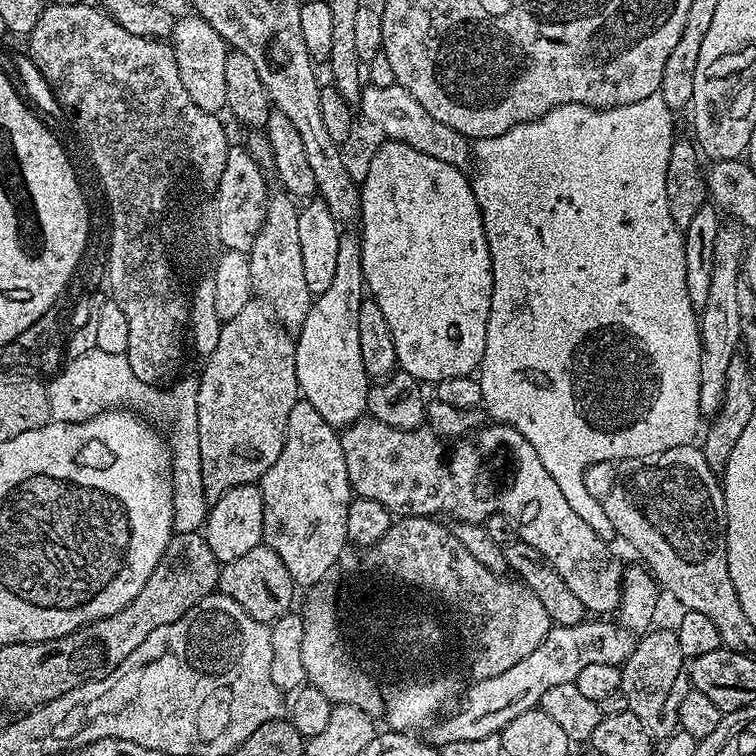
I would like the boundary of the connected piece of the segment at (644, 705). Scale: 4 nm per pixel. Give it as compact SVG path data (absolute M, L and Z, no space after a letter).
M649 630L635 641L630 658L626 658L620 669L620 690L628 703L628 711L633 712L646 726L646 730L652 735L653 741L663 742L677 731L678 706L682 704L682 698L690 690L690 681L686 671L686 657L682 654L682 646L678 646L678 638L675 631L656 632Z

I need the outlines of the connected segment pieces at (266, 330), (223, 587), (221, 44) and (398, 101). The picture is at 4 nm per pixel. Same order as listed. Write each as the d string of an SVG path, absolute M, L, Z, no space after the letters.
M253 302L246 305L235 318L223 321L218 346L203 361L204 369L198 372L198 383L196 385L196 417L198 418L198 450L202 458L202 486L204 493L208 495L209 501L215 502L226 494L226 490L234 490L234 486L246 486L256 484L278 462L278 454L282 454L282 446L286 438L286 422L290 418L290 410L294 410L296 401L300 396L300 387L296 377L296 341L290 335L289 329L281 326L274 319L271 311L263 303Z
M262 542L254 546L254 550L234 558L234 562L223 565L220 570L220 593L226 598L234 598L234 602L238 602L238 606L242 606L250 618L263 624L271 625L272 621L289 615L292 588L294 589L294 581L290 570L286 570L282 558L278 558L278 554L274 554L274 550Z
M189 14L175 21L172 25L170 43L178 62L178 78L182 78L182 86L186 86L186 94L190 94L190 102L198 106L198 110L220 114L227 109L226 102L226 58L229 46L220 37L218 30L210 26L203 18Z
M368 84L360 93L358 112L365 116L378 131L381 137L397 140L406 146L414 146L414 150L422 150L422 154L430 154L430 158L438 158L438 162L446 162L450 166L464 170L470 164L470 141L467 136L458 134L458 130L450 130L443 122L438 122L414 94L410 94L401 84L394 86L374 86Z

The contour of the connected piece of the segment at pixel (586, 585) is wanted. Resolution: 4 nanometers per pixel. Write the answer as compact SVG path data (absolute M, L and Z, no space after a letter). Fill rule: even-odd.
M361 418L340 432L342 458L346 460L346 474L352 483L352 491L362 498L374 498L374 502L382 502L397 517L430 516L445 518L453 516L453 521L462 524L483 524L492 516L505 516L512 523L515 535L525 540L554 570L558 570L558 578L570 586L570 591L580 599L582 606L589 613L615 613L620 607L620 583L624 581L622 564L612 557L609 545L574 510L570 510L570 502L558 490L558 482L546 474L546 466L542 466L542 458L538 452L518 430L509 424L489 423L481 427L478 434L457 439L449 448L444 448L445 441L437 436L431 428L421 426L410 430L394 430L394 426L386 426L386 422L378 422L371 418Z

